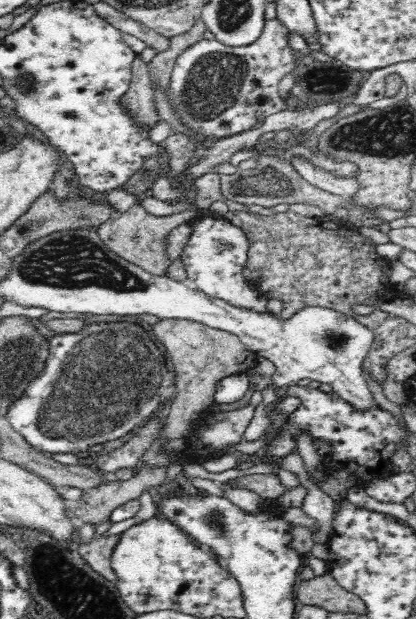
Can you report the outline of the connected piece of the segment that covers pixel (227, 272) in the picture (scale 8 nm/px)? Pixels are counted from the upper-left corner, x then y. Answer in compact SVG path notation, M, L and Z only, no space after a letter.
M211 214L194 218L191 225L193 225L193 234L189 236L187 246L183 248L179 258L197 288L213 298L221 298L231 303L231 306L240 310L275 316L275 312L267 306L269 298L259 290L251 290L243 276L243 268L246 267L251 247L248 230L243 229L241 225L234 225L224 216L217 217Z

